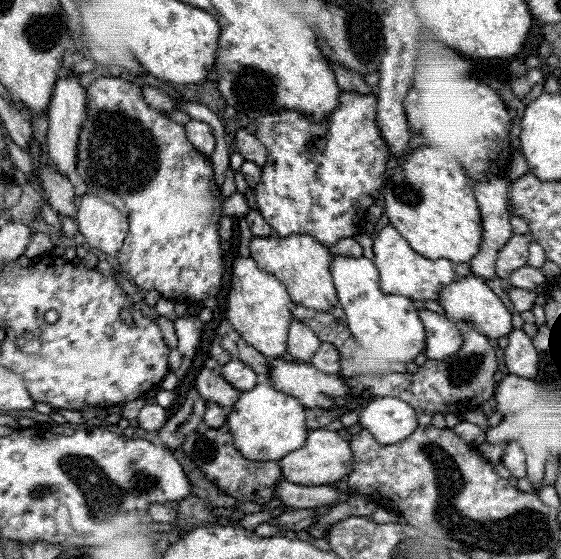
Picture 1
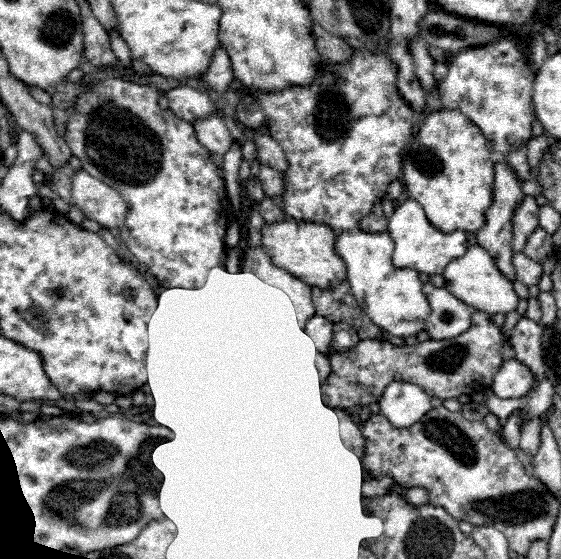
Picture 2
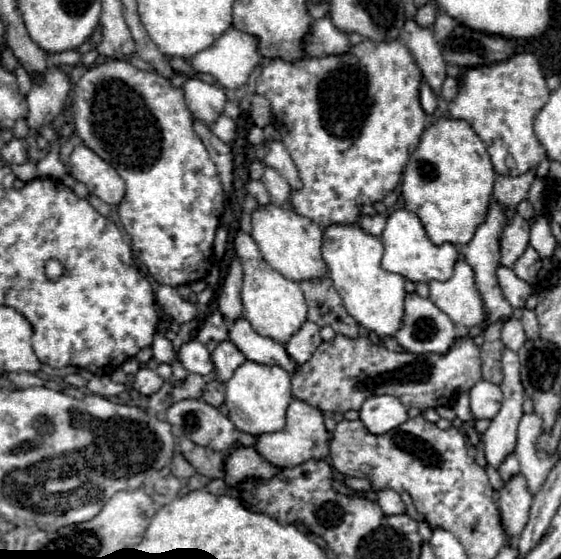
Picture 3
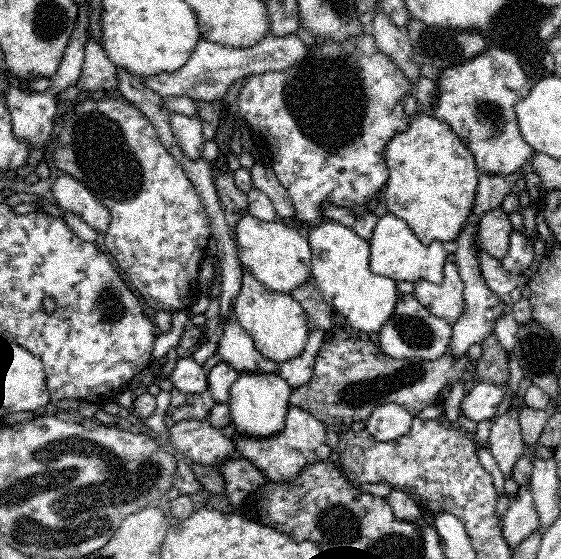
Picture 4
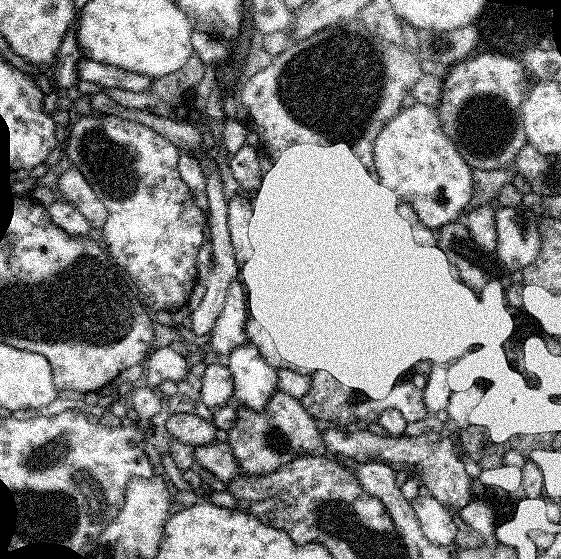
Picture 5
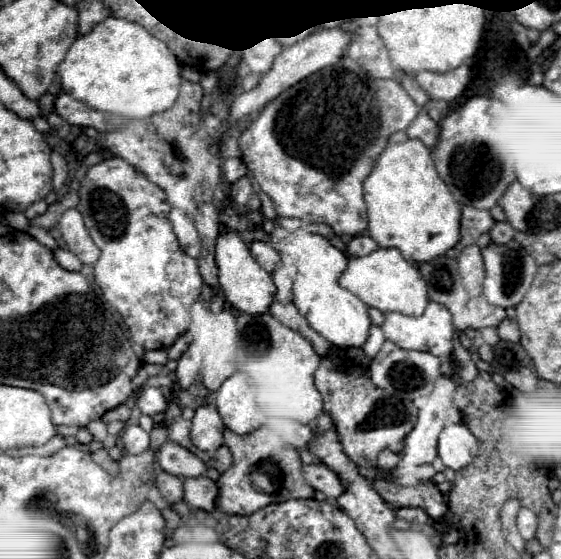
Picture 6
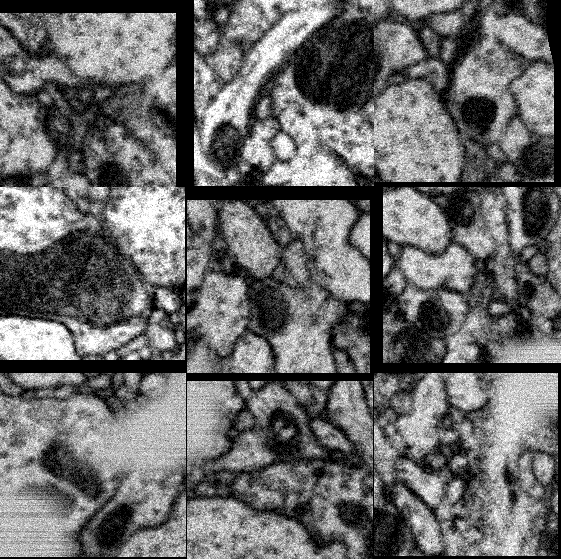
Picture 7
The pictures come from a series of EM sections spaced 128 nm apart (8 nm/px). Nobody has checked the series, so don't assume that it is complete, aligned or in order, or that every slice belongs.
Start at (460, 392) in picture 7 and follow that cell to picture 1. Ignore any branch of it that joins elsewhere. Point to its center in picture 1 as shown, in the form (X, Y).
(515, 394)

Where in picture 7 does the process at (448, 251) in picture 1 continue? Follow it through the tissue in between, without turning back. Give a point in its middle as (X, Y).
(416, 150)

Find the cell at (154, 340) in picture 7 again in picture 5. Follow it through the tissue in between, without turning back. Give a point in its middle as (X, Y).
(164, 365)

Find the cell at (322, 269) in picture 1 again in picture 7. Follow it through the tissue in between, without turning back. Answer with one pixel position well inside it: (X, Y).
(250, 245)

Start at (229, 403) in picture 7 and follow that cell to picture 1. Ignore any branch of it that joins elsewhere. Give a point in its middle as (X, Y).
(243, 377)

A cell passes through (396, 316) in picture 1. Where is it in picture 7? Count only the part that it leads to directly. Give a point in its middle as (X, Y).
(316, 208)

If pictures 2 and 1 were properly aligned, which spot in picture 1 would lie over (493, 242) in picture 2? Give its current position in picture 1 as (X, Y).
(477, 269)

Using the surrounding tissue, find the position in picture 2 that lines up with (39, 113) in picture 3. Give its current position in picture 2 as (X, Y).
(32, 142)

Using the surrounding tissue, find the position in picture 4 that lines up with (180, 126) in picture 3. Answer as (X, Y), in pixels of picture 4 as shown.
(162, 151)

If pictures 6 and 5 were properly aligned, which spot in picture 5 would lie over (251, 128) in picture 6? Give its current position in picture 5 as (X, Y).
(258, 87)

